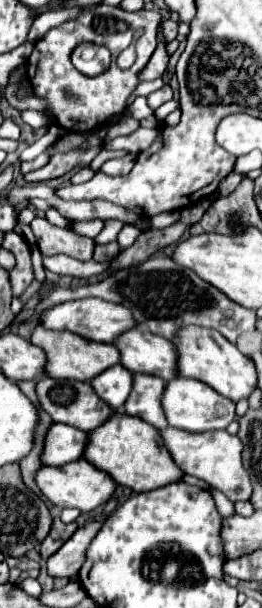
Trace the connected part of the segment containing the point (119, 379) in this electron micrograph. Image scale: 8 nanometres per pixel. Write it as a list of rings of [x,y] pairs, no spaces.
[[[122,364],[112,366],[92,378],[92,386],[98,392],[98,396],[108,402],[112,408],[120,408],[126,402],[126,396],[130,394],[132,388],[132,372],[122,368]]]

